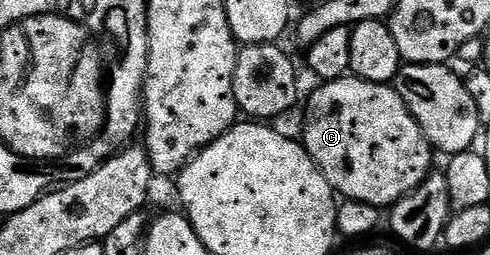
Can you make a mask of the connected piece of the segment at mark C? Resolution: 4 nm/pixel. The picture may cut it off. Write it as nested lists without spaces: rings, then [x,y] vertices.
[[[344,76],[320,87],[307,102],[301,141],[336,195],[390,208],[432,173],[433,147],[394,85]]]

